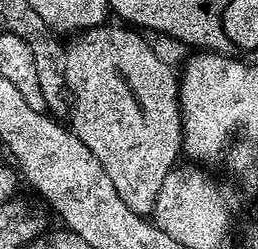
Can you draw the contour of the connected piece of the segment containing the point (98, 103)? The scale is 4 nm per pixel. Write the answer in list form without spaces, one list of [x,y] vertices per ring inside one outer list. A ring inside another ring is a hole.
[[[97,25],[94,29],[84,29],[77,34],[71,40],[74,42],[65,46],[62,70],[72,98],[73,132],[99,159],[119,192],[120,199],[132,211],[146,215],[154,208],[160,183],[164,183],[164,175],[168,175],[168,171],[179,164],[178,157],[180,158],[182,153],[182,108],[178,106],[179,78],[171,66],[163,63],[154,54],[154,48],[141,32],[118,25]]]

